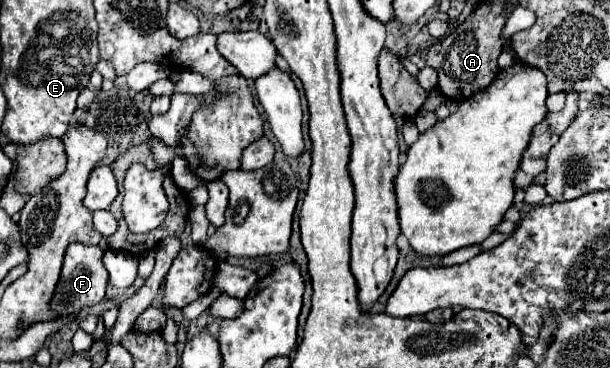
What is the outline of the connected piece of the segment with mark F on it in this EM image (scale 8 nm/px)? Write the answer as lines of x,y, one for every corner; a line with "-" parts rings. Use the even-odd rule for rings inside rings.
71,244
65,252
63,272
57,286
57,298
53,300
53,308
59,316
69,316
85,306
99,304
105,296
107,288
107,270
101,264
103,250
99,246
85,246
85,244

